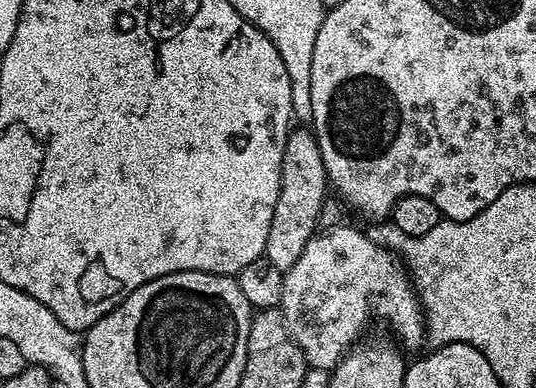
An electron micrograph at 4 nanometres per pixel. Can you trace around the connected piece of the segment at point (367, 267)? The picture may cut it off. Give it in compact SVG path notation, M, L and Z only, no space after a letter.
M348 226L318 231L309 239L307 246L303 246L303 254L299 254L299 258L295 261L295 266L288 268L284 274L283 298L281 299L280 310L283 314L283 318L287 322L287 330L292 334L294 342L303 350L305 363L308 367L328 368L330 370L336 368L341 359L345 357L346 352L362 339L361 331L369 324L369 312L373 316L378 316L381 320L386 320L386 322L393 327L393 332L397 335L398 340L396 343L400 345L402 349L417 348L421 343L423 345L426 343L425 313L420 300L417 298L417 293L413 291L413 282L409 279L409 273L405 271L404 264L402 264L393 253L388 252L383 245L371 242L364 231L360 232L359 229L348 228Z

